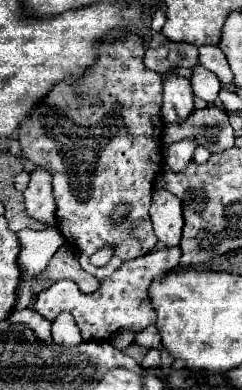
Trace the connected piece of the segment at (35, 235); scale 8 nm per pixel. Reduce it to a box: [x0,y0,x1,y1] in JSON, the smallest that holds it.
[18,226,64,278]

